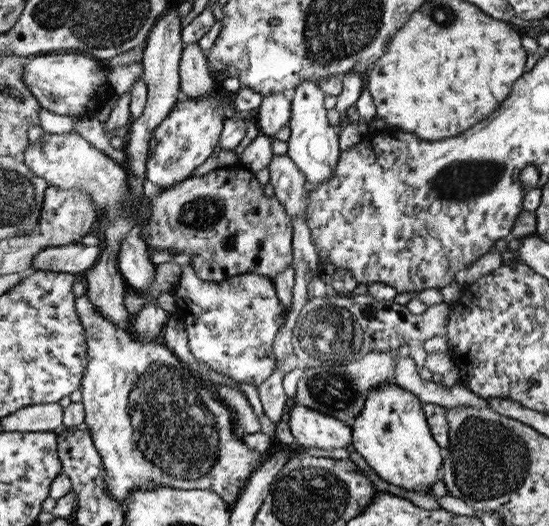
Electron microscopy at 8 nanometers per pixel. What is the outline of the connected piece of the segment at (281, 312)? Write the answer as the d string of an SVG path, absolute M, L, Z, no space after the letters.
M183 264L173 295L177 297L176 305L181 305L186 313L181 326L198 362L235 382L255 387L273 373L276 359L272 346L285 322L285 309L280 304L273 279L243 273L224 282L208 282L194 274L191 264Z

